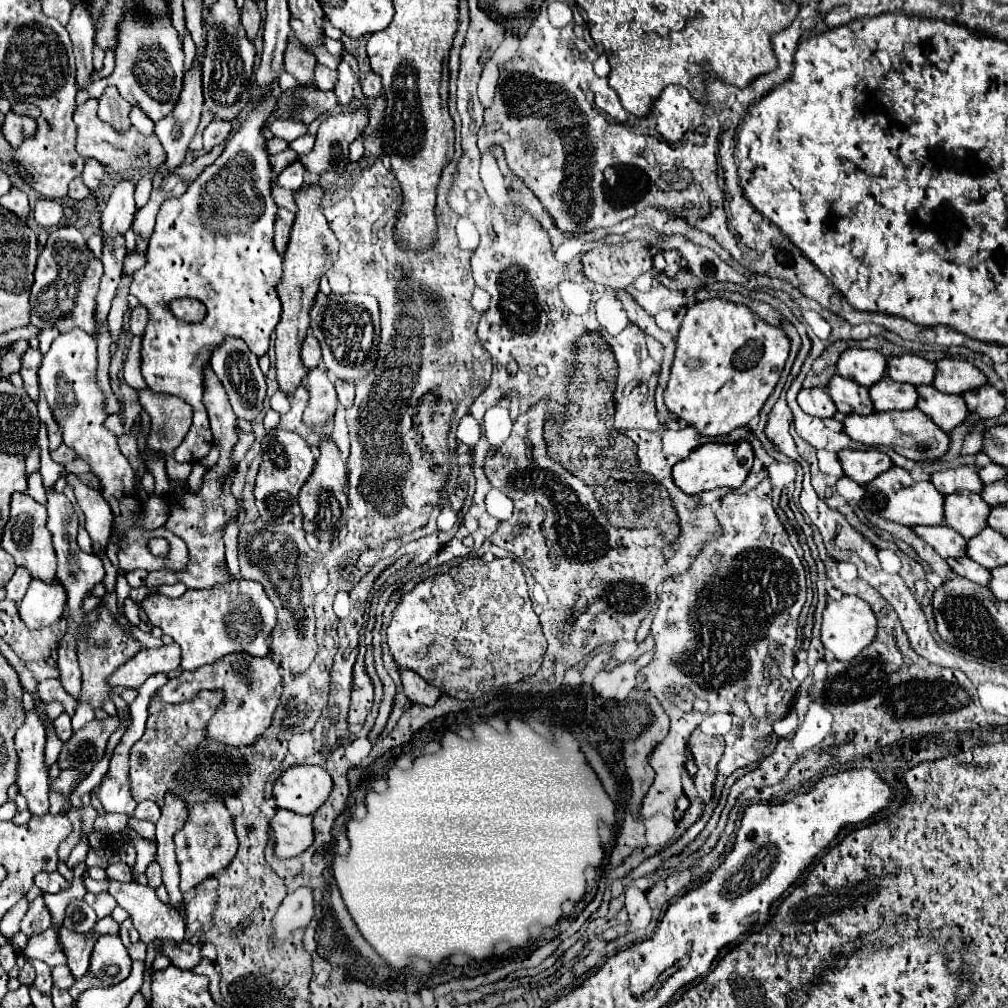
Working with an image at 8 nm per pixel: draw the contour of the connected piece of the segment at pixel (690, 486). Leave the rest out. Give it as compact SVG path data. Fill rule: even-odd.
M738 441L730 445L722 443L706 443L696 447L686 459L678 461L672 467L672 479L678 489L682 489L686 495L696 495L702 491L710 491L716 487L730 487L736 489L744 483L750 467L754 461L754 453L748 441Z

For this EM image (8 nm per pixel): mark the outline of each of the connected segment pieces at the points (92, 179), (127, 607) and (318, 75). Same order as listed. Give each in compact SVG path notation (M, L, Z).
M86 159L86 161L84 161L82 179L84 179L84 185L86 185L88 189L96 189L96 187L100 185L104 173L106 173L106 167L100 165L96 159Z
M127 598L124 601L124 614L127 619L135 626L138 626L140 623L139 619L139 607L134 603L130 598Z
M316 65L316 69L314 69L314 83L322 91L330 91L332 83L336 83L336 71L332 71L332 69L324 67L324 65Z

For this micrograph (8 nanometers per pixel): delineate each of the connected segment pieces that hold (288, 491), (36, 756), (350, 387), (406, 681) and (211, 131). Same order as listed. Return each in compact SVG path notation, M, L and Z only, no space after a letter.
M276 427L268 431L262 439L262 463L254 485L254 499L260 517L266 523L290 523L296 515L300 515L298 507L298 491L312 473L314 455L310 445L294 431Z
M36 711L26 713L24 727L16 733L16 751L20 755L18 767L18 791L28 801L32 815L48 813L48 771L44 765L46 731Z
M336 379L334 385L336 385L336 391L338 391L338 401L344 407L350 407L352 401L354 401L354 383L346 383L346 381Z
M400 671L400 679L402 679L404 693L406 693L406 697L412 703L432 705L440 697L440 689L438 687L432 687L430 683L426 683L424 679L420 679L416 675L416 671Z
M212 121L206 129L204 129L204 149L210 151L212 147L220 145L226 141L226 137L232 131L232 123L230 121Z

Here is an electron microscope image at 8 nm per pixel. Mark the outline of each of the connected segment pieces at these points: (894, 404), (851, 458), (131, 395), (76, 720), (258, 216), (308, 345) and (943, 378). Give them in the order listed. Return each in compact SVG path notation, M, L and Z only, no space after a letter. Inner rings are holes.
M888 377L874 383L870 389L870 399L876 411L904 411L916 407L916 387L910 383L896 383Z
M842 449L838 453L838 461L844 469L844 475L854 479L860 485L870 483L876 479L882 471L888 471L892 467L892 461L886 453L878 449L866 449L866 451L856 451L856 449Z
M120 385L120 387L124 393L124 421L126 421L126 433L128 433L134 419L140 415L142 407L138 403L138 393L132 387L128 387L128 385Z
M80 703L80 705L76 707L74 717L72 717L72 727L74 727L74 731L78 731L82 725L86 725L86 723L92 721L92 719L94 719L94 709L92 709L88 703Z
M266 95L260 99L258 107L248 113L240 129L228 139L228 147L224 153L208 165L196 181L186 189L184 195L168 199L162 203L156 227L150 237L146 263L134 273L134 281L130 285L130 293L140 299L142 305L148 307L150 321L146 325L146 333L142 337L142 377L148 383L148 389L156 393L168 393L186 401L192 411L192 427L186 439L176 447L174 459L178 463L196 463L210 453L214 443L208 413L202 405L202 391L204 391L204 363L208 363L210 355L206 349L212 349L222 343L224 335L236 335L248 343L254 355L262 357L268 353L270 335L280 319L280 299L276 295L276 279L280 279L280 255L274 249L274 217L276 217L276 203L272 201L270 185L272 185L272 171L268 163L268 153L264 149L262 127L268 115L274 111L276 97ZM178 297L192 297L206 305L206 317L200 323L186 323L178 321L172 311L168 311L168 303Z
M310 333L306 335L306 339L304 339L304 343L302 343L302 353L300 353L300 355L302 355L302 363L304 363L304 367L312 369L312 367L320 365L322 351L320 351L320 345L318 345L316 337L312 337Z
M944 357L936 361L936 377L932 383L938 391L944 393L964 393L986 385L986 375L968 361Z

